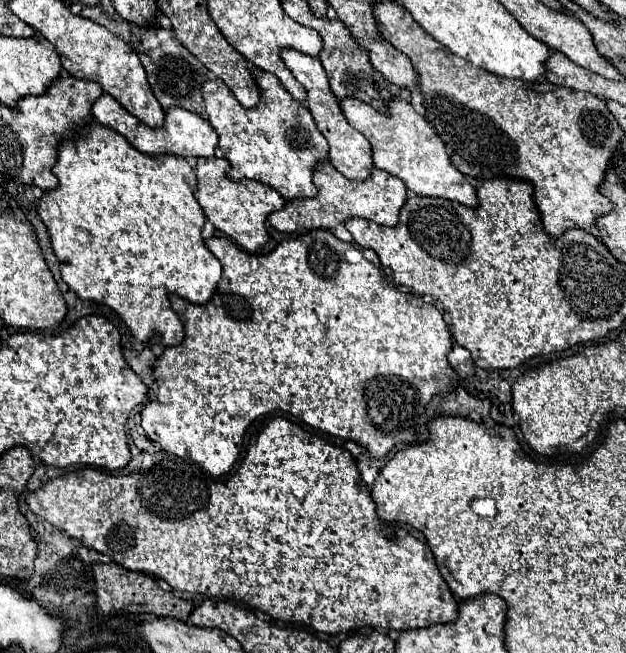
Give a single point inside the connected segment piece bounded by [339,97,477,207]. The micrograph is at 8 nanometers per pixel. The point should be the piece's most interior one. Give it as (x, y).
(402, 142)

